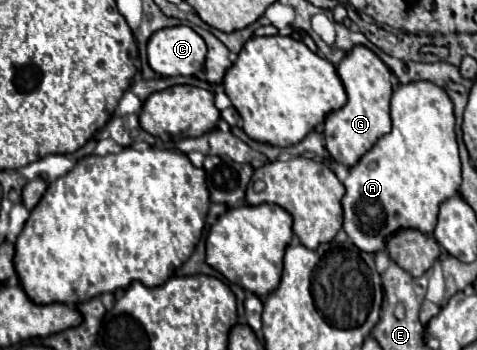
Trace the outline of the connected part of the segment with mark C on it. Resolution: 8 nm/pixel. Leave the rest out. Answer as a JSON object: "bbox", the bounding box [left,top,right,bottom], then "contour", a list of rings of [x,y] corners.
{"bbox":[148,25,206,75],"contour":[[[188,25],[160,29],[148,41],[148,63],[158,75],[194,75],[204,59],[206,43]]]}

